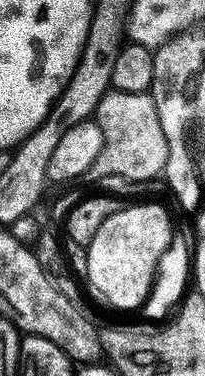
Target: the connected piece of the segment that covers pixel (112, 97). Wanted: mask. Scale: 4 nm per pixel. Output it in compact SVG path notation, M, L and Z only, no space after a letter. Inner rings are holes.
M108 91L97 105L93 116L103 134L101 153L93 161L89 175L95 179L123 179L127 183L147 183L164 174L167 169L167 142L161 130L157 105L147 93Z

